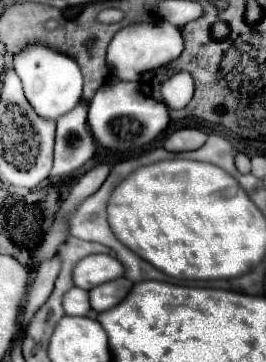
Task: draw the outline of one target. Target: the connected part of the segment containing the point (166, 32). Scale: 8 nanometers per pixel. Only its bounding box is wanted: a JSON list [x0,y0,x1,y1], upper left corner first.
[106,21,182,81]

